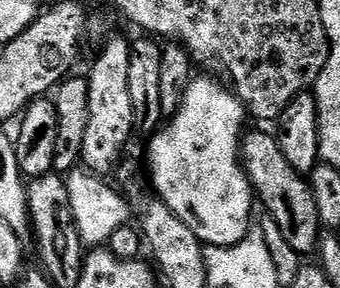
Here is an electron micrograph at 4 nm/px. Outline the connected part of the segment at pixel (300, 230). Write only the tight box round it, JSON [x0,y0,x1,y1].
[240,130,320,256]

